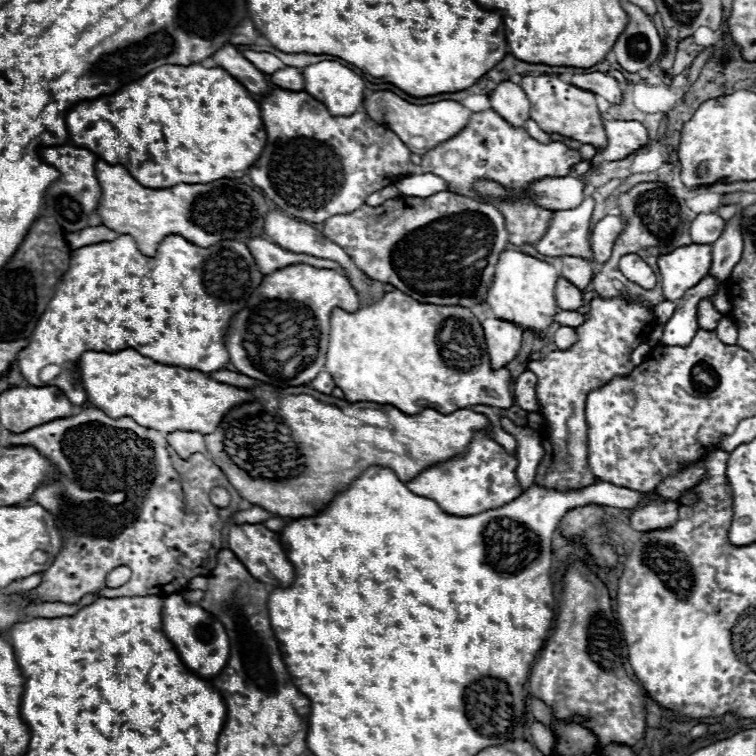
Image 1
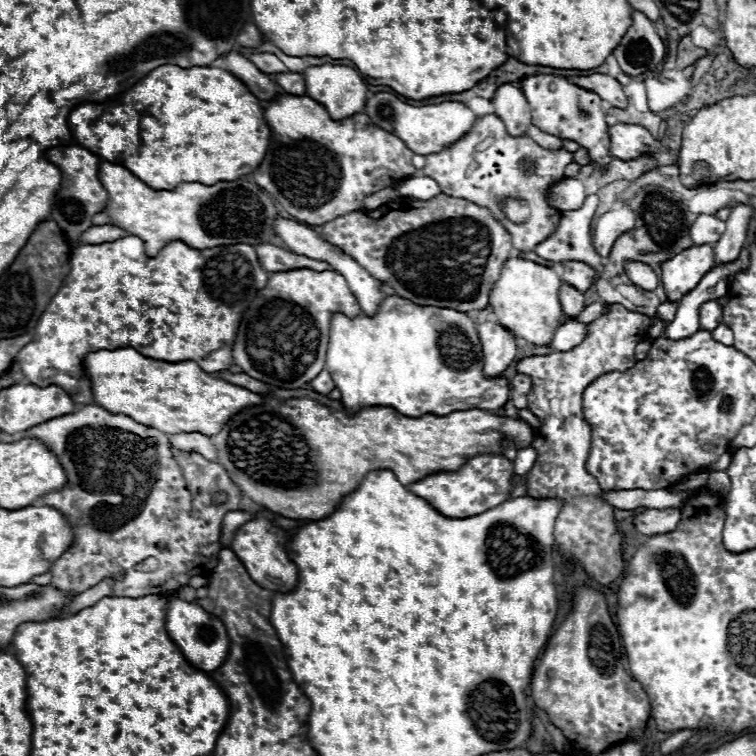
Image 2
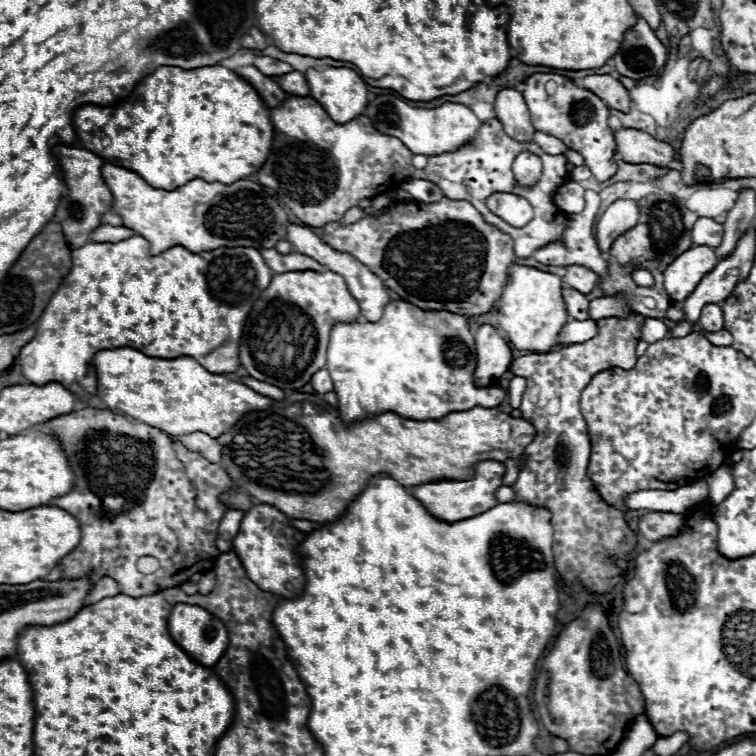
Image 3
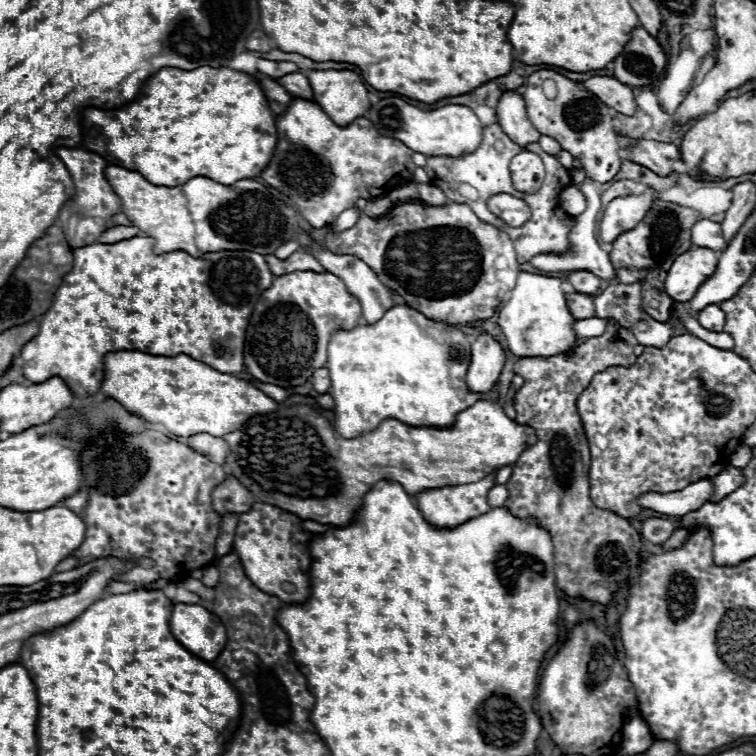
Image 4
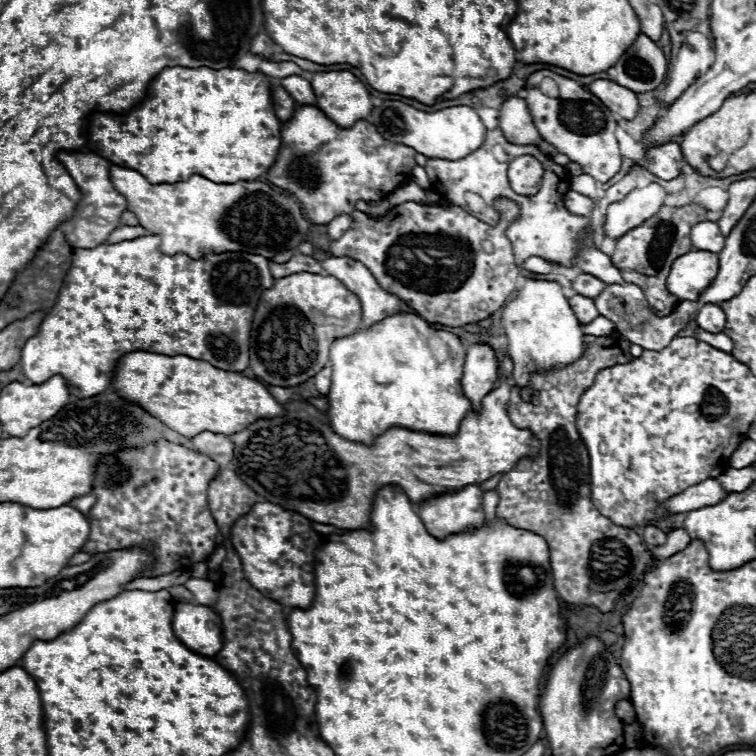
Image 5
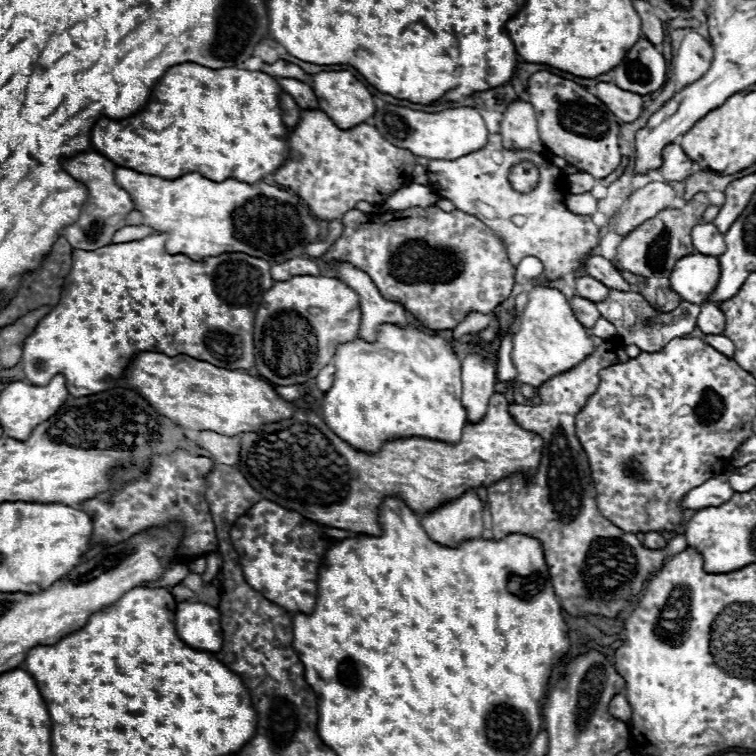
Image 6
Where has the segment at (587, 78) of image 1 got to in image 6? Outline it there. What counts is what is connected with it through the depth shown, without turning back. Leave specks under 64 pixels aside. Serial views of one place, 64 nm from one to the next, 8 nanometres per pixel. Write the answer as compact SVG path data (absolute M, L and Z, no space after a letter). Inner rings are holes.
M598 82L590 90L622 122L634 122L640 116L640 112L642 112L642 96L640 94L622 90L616 84L610 84L610 82Z

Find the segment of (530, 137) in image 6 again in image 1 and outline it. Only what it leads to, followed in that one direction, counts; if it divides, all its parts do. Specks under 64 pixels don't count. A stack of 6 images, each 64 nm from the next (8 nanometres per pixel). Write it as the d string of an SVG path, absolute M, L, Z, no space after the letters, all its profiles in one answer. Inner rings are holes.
M510 80L500 82L492 90L490 104L492 104L494 112L498 112L504 120L510 120L510 124L514 124L518 128L524 126L524 122L530 118L528 116L530 104L528 104L528 98L526 98L524 90Z

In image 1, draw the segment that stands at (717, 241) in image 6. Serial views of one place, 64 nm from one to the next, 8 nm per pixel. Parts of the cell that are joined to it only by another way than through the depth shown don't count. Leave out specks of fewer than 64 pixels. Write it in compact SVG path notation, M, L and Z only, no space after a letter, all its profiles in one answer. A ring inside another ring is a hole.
M698 214L690 226L690 238L694 244L712 244L724 232L726 222L716 214Z

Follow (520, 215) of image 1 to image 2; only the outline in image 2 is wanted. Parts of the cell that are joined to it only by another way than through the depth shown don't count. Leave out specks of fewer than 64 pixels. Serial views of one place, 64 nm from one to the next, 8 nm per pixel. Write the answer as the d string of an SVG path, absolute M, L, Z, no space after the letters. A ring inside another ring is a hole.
M486 114L482 118L476 118L470 132L466 132L460 140L450 144L448 148L426 154L426 166L422 172L426 176L434 176L438 180L442 192L448 196L462 196L464 200L474 200L474 204L482 204L502 220L502 226L512 236L512 246L528 252L534 250L536 244L546 240L550 232L558 226L558 210L550 208L544 200L544 192L550 184L564 178L564 168L574 162L574 156L560 148L560 150L546 150L538 146L528 136L510 136L504 122L496 114ZM524 158L532 160L532 170L526 172ZM506 198L520 198L528 202L530 218L524 224L514 224L506 218L506 214L500 208L500 202Z

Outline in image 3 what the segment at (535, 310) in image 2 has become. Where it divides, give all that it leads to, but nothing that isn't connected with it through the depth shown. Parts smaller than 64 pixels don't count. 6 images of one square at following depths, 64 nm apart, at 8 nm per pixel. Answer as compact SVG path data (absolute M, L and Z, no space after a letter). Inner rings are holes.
M512 264L508 270L508 282L504 284L502 296L496 304L498 310L498 326L508 334L510 344L518 350L536 350L550 352L556 346L556 336L560 328L568 322L568 312L562 300L562 280L556 274Z

